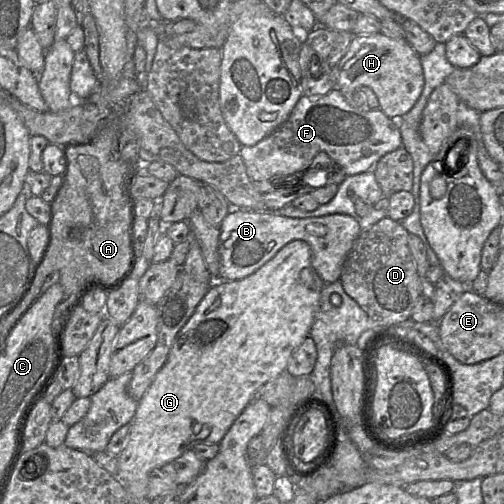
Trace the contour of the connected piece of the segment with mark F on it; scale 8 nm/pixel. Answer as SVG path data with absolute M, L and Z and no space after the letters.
M336 87L324 96L302 95L282 125L255 145L242 146L239 154L252 184L264 194L275 191L277 182L282 184L287 180L275 181L274 177L288 177L307 170L314 157L320 152L326 153L347 176L351 176L371 170L383 155L401 146L402 139L397 120L387 117L379 108L363 110L352 107Z

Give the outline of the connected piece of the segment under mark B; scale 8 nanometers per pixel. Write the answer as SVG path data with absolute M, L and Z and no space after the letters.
M232 208L229 213L225 216L223 219L221 226L220 226L220 235L219 235L219 246L218 246L218 252L220 255L220 270L219 270L219 277L214 279L220 279L220 280L239 280L242 279L256 270L258 270L260 267L262 267L267 261L269 261L282 247L284 247L287 243L293 240L304 240L306 241L311 249L311 262L312 266L320 276L320 278L323 280L325 284L327 283L334 283L337 280L340 280L341 273L342 273L342 267L345 262L345 259L347 257L347 254L352 248L352 245L354 241L358 238L361 228L358 224L358 222L351 216L346 214L329 214L325 216L320 217L309 217L309 218L292 218L292 217L286 217L284 215L279 214L277 211L254 211L254 210L247 210L247 209L241 209L241 208Z

